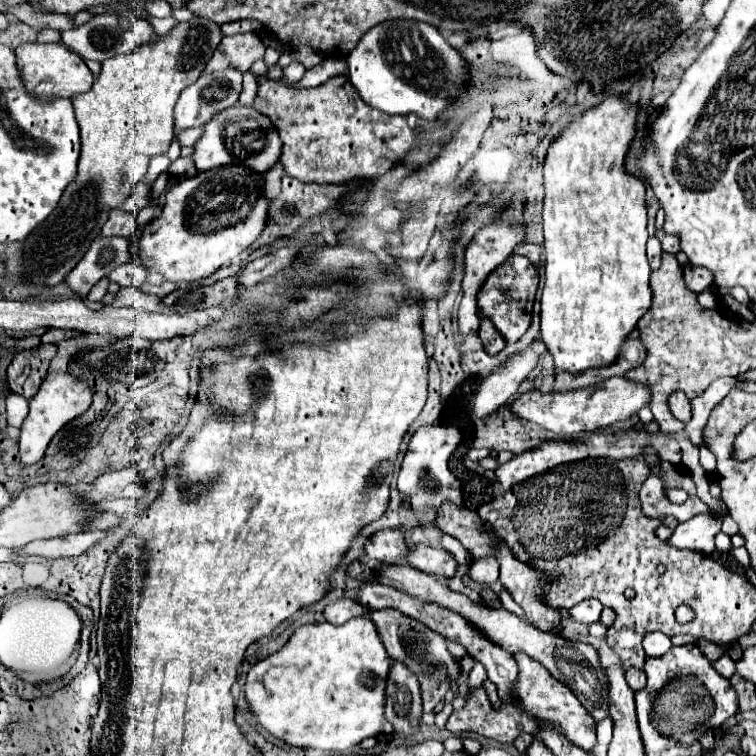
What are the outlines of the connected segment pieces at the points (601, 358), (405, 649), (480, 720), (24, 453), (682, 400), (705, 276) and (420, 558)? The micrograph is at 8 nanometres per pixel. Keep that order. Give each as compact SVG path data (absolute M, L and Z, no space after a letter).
M607 98L603 104L587 110L583 116L573 120L565 126L565 130L555 138L555 142L547 150L545 160L545 208L543 208L543 230L545 230L545 286L541 296L541 340L547 346L547 352L555 360L555 368L559 372L583 372L589 368L605 368L611 366L619 354L621 346L629 338L629 334L635 330L637 322L643 318L643 314L651 308L651 286L649 286L649 262L645 256L645 242L647 242L647 208L645 208L645 184L643 180L629 176L625 172L625 154L629 150L629 144L635 136L635 122L637 122L637 108L625 110L625 100L619 98Z
M387 608L387 610L371 610L371 620L379 628L381 640L389 652L389 656L395 662L405 664L419 680L421 684L421 696L423 696L423 712L433 712L435 706L443 700L445 692L449 690L449 682L457 680L461 674L461 664L457 658L449 654L447 638L433 632L425 624L421 624L415 618L409 618L401 614L399 610Z
M523 652L515 654L515 660L519 664L519 680L517 680L517 688L515 688L519 706L501 704L499 710L493 710L491 702L487 700L487 692L483 688L477 688L473 698L459 712L453 712L449 716L447 730L453 734L473 732L473 734L491 738L501 744L513 744L515 738L523 732L529 732L529 734L539 732L535 720L551 720L553 724L559 724L559 728L563 728L563 732L567 732L567 738L573 744L579 744L579 748L585 748L587 752L591 752L597 742L595 740L595 722L591 720L589 712L581 706L581 702L573 696L573 692L565 684L555 680L541 662L529 658L527 654L523 654Z
M51 372L39 392L29 400L29 414L21 424L21 438L19 438L19 446L21 446L21 462L23 464L35 464L43 458L47 444L51 442L51 438L73 418L81 416L89 406L91 406L91 398L93 398L93 390L87 382L81 382L77 376L73 376L71 372Z
M675 392L675 396L671 396L669 408L671 408L671 412L677 420L681 420L685 424L691 420L691 404L689 404L689 398L683 392Z
M689 264L689 266L685 266L685 284L689 290L703 292L713 286L713 274L705 268L697 268L697 266Z
M417 544L411 548L411 562L409 566L423 570L427 574L433 574L443 580L451 580L457 572L457 562L455 558L441 548L431 548L427 544Z

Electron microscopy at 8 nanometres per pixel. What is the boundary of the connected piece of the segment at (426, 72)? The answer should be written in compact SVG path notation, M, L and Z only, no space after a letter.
M389 20L383 24L377 24L371 28L363 42L357 44L357 48L347 56L349 64L349 78L353 86L357 88L359 96L373 108L389 114L415 114L427 122L435 122L437 116L447 108L449 104L449 86L459 84L459 88L465 88L469 76L467 76L467 60L455 50L435 26L417 22L417 20Z

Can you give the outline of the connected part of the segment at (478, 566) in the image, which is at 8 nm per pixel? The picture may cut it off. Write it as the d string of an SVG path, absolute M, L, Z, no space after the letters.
M491 558L475 560L469 576L479 584L493 584L499 578L499 564L495 564L495 560Z

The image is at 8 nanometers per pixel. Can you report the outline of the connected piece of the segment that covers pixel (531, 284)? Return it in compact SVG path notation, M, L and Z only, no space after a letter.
M517 254L509 256L503 264L499 264L499 268L495 268L487 276L485 284L477 294L479 318L491 318L491 322L499 326L499 332L505 338L505 342L517 342L531 324L537 284L539 284L539 272L533 266L533 262L529 262L525 256Z

